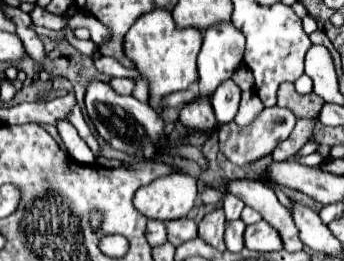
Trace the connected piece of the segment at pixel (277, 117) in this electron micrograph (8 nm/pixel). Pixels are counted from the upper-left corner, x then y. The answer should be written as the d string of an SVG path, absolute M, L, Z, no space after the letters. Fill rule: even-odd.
M270 107L270 109L264 109L258 119L248 125L248 127L238 127L234 121L232 123L226 123L226 125L218 125L218 137L220 137L220 151L232 161L232 163L238 163L240 167L244 165L250 165L254 163L256 159L268 155L274 151L274 147L278 143L282 143L284 139L288 139L288 135L292 133L296 125L296 117L290 109L282 109L282 107Z

